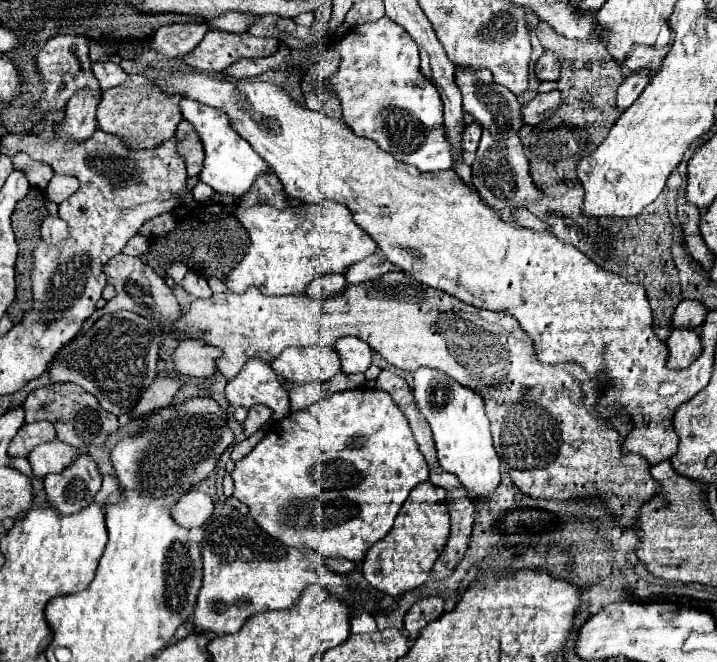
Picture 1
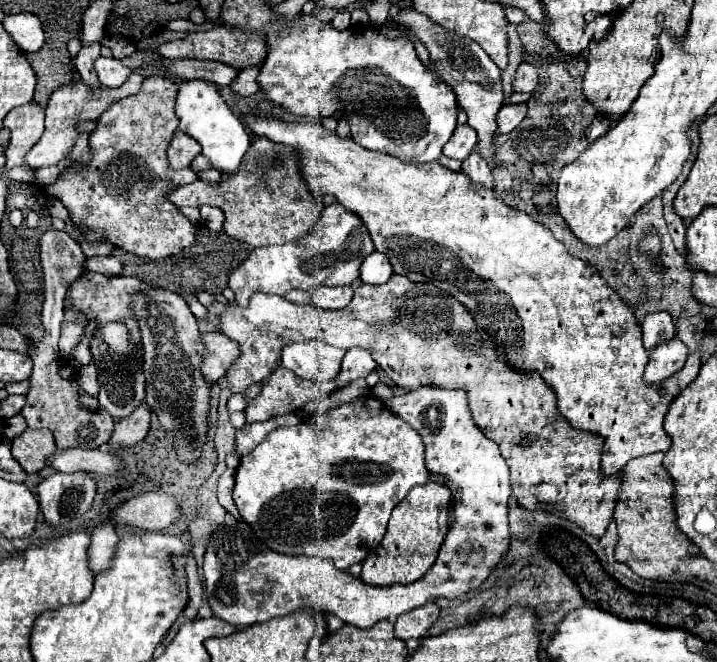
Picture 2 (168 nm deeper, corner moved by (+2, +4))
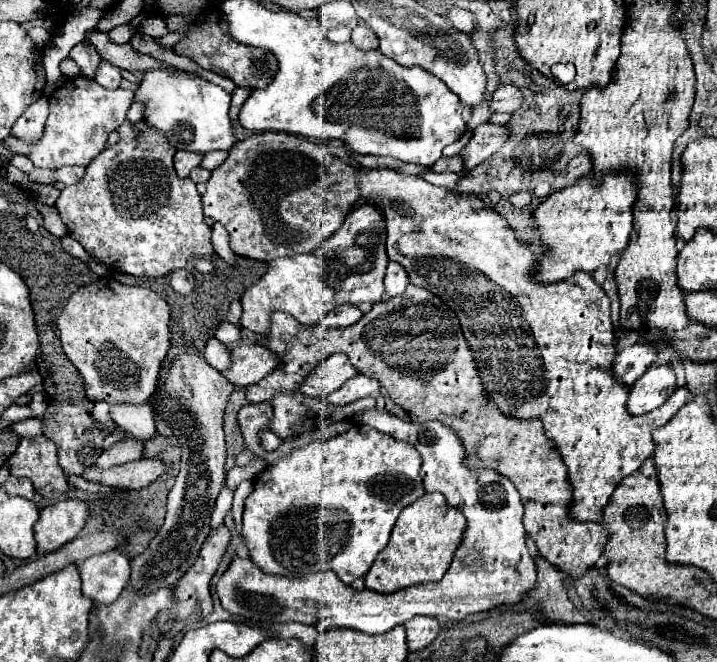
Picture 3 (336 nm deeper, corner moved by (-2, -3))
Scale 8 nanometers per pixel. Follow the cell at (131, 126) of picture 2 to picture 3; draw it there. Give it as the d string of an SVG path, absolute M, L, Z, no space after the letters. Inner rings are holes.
M125 120L117 132L119 142L107 146L85 168L85 176L77 184L63 188L55 202L55 208L67 224L67 234L109 268L133 276L165 276L173 270L185 268L189 258L211 256L211 228L203 220L201 196L193 180L177 176L173 168L173 156L177 150L171 148L167 136L147 124L147 120Z

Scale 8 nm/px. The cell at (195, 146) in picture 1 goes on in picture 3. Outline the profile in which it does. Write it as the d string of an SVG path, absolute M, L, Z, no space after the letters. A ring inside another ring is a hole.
M179 150L179 152L175 154L175 170L177 170L177 174L179 174L181 178L185 178L185 176L189 176L189 172L191 172L195 166L201 164L201 160L203 160L203 154L199 154L199 152Z

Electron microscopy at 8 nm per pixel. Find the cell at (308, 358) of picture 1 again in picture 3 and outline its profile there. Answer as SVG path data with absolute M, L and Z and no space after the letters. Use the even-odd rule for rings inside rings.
M331 354L317 368L313 368L303 382L299 382L299 392L307 396L329 396L355 372L357 370L349 362L347 354Z

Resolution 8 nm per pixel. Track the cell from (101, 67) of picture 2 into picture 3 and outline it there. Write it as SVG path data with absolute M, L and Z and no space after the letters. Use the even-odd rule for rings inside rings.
M103 62L103 64L99 66L99 70L97 70L95 80L97 80L103 88L107 88L107 90L115 90L115 88L119 88L119 84L121 84L123 78L121 78L117 66L113 66L113 64L109 64L109 62Z

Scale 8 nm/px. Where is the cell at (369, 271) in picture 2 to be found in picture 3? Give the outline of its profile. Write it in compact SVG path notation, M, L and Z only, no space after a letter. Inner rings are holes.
M389 262L387 272L385 272L385 278L383 278L383 284L385 284L385 296L387 298L399 296L407 288L407 284L409 284L407 272L399 264Z

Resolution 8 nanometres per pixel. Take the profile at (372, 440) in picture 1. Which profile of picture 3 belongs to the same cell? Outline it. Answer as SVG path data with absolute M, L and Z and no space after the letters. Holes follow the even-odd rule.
M355 424L351 430L331 438L331 440L323 440L323 442L309 442L307 446L295 448L291 450L287 456L283 456L279 462L269 464L267 468L263 468L255 480L253 480L253 492L247 496L245 500L245 510L243 510L243 538L247 540L247 548L251 554L251 560L259 566L265 568L271 574L281 574L281 576L305 576L311 572L319 572L319 570L333 570L339 580L343 580L345 584L351 584L355 578L365 576L369 572L369 568L373 566L377 554L385 548L385 544L389 542L391 530L395 526L397 516L401 514L401 510L415 502L419 496L425 494L423 488L423 480L419 476L419 464L421 464L421 456L419 452L413 448L413 444L409 442L401 442L395 440L393 436L387 436L367 424Z

